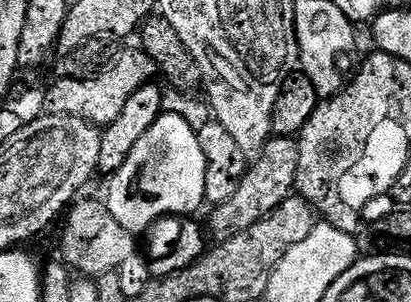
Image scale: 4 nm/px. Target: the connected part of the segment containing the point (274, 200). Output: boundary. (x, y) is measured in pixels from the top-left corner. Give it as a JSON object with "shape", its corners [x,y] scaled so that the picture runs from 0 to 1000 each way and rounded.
{"shape":[[[659,450],[647,490],[620,533],[628,536],[620,546],[616,536],[601,556],[584,606],[584,632],[574,632],[574,646],[564,646],[555,672],[535,672],[509,695],[509,768],[521,768],[530,798],[552,798],[564,791],[564,778],[584,778],[584,765],[603,765],[613,738],[633,738],[633,725],[672,699],[672,685],[681,685],[681,672],[691,672],[691,659],[701,659],[718,636],[720,566],[730,553],[730,500],[718,457]]]}

